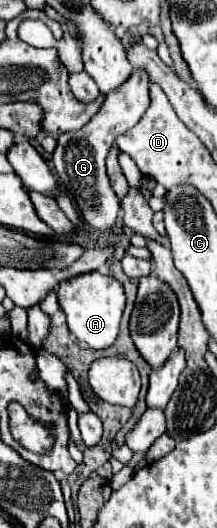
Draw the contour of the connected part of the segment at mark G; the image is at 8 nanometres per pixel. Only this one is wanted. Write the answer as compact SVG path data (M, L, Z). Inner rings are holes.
M135 69L131 77L121 87L117 87L117 91L111 91L107 95L99 115L95 115L81 129L67 131L57 139L53 163L57 169L59 181L63 183L65 191L75 197L83 219L95 229L111 229L121 211L119 197L111 191L109 177L105 173L107 151L111 149L117 135L129 131L143 117L143 113L147 111L147 105L149 105L149 75L145 69Z

